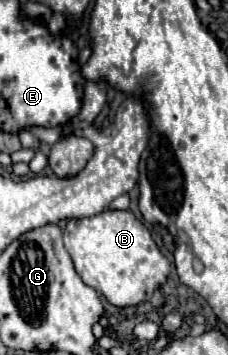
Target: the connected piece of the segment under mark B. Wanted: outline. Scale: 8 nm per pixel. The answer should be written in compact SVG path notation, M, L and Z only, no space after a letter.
M107 208L91 218L71 218L63 230L63 242L81 280L119 308L151 300L155 288L165 284L171 270L149 228L131 210Z

